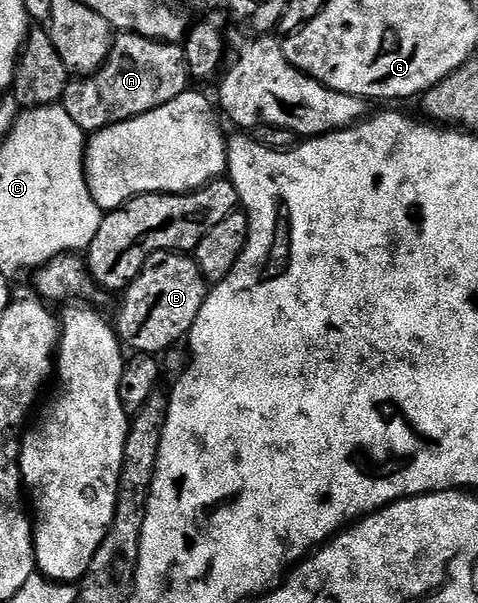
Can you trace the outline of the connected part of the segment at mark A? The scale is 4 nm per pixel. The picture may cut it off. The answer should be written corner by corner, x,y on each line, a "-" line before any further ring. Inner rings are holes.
119,32
115,36
114,47
104,64
89,77
71,80
63,92
60,104
68,111
68,115
72,115
72,123
76,123
76,127
80,127
83,133
91,135
112,124
132,120
154,108
163,107
169,100
186,91
191,81
186,51
181,44
153,41
144,35

